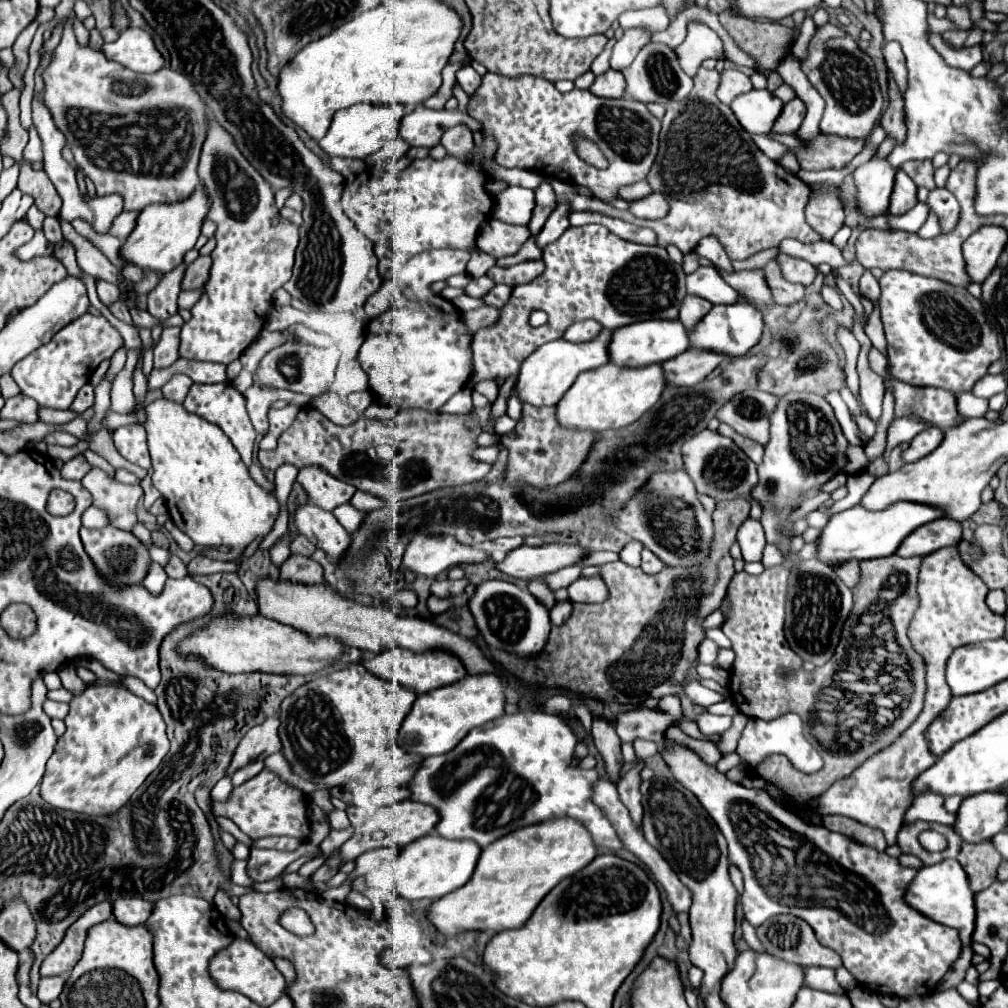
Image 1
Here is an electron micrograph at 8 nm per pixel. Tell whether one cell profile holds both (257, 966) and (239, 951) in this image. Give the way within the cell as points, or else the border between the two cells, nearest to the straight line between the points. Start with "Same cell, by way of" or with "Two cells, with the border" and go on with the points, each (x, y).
Same cell, by way of (249, 952)

